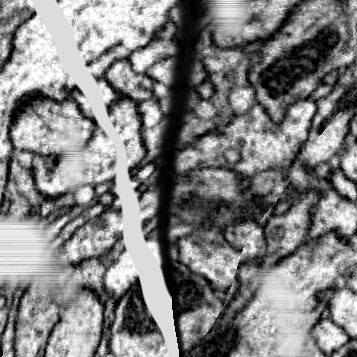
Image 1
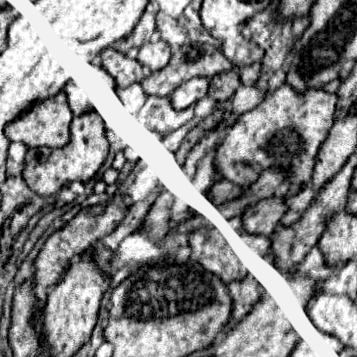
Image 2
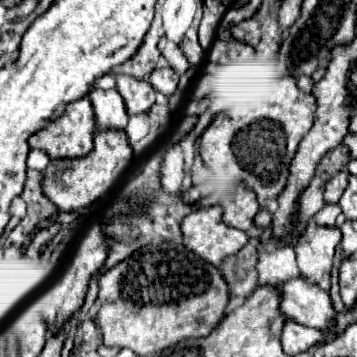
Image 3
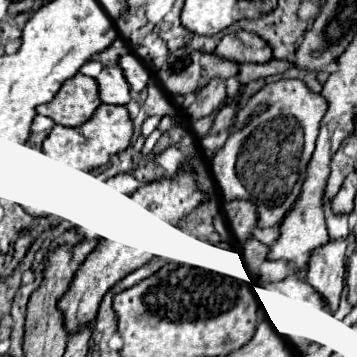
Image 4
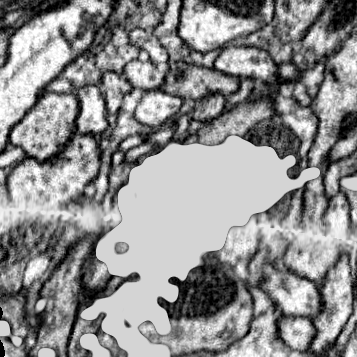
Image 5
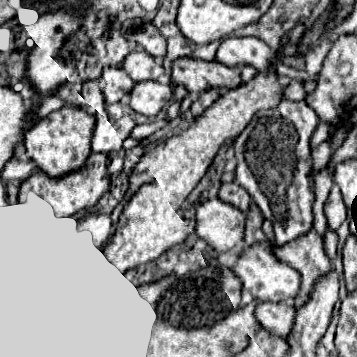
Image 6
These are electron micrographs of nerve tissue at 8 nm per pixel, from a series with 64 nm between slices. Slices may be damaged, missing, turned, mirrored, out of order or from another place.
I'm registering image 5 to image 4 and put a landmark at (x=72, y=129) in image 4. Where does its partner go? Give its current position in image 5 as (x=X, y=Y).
(x=43, y=157)

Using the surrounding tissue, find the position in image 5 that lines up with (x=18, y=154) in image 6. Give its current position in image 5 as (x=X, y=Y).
(x=5, y=143)

